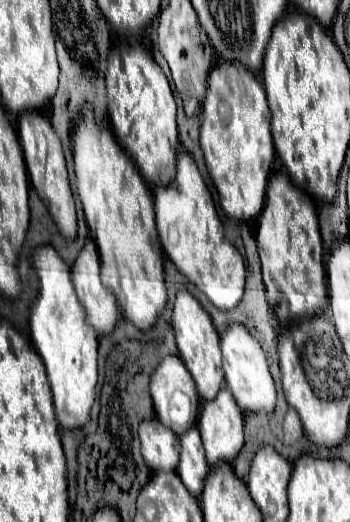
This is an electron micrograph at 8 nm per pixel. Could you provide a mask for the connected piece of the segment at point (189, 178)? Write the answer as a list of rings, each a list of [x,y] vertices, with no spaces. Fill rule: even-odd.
[[[184,149],[178,153],[178,177],[174,177],[166,189],[154,191],[154,209],[160,241],[168,259],[210,299],[214,307],[234,309],[244,293],[244,259],[238,249],[224,239],[222,223],[216,213],[212,195],[194,159]]]

